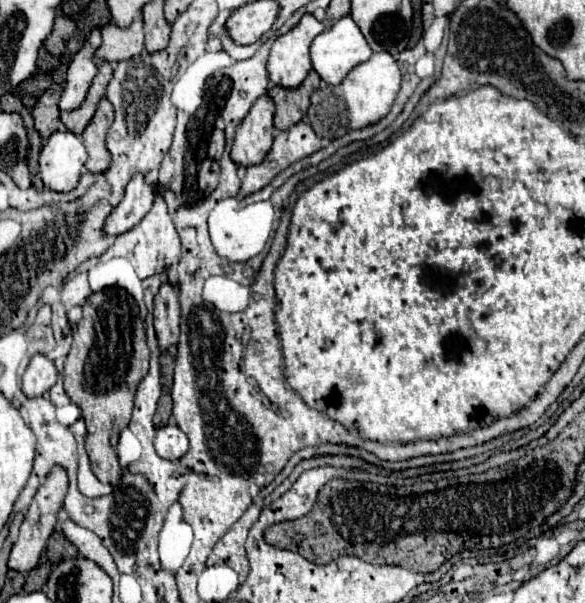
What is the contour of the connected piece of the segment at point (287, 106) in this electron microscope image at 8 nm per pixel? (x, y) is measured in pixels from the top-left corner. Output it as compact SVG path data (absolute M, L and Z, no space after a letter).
M312 70L296 90L286 90L286 88L276 88L276 86L270 88L268 96L272 98L276 106L274 126L278 130L288 130L294 124L302 122L302 118L306 116L310 108L310 96L314 90L318 90L318 86L320 86L320 78Z

